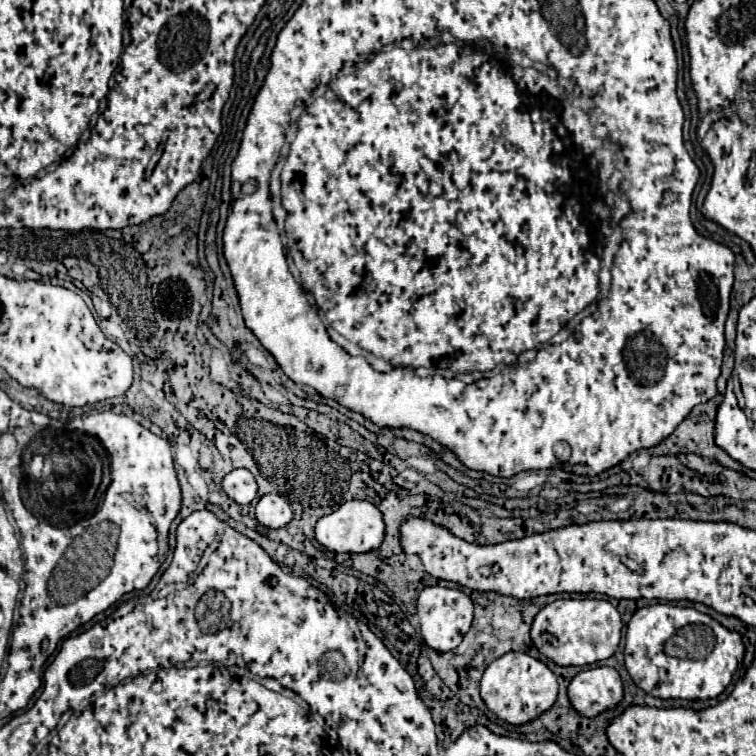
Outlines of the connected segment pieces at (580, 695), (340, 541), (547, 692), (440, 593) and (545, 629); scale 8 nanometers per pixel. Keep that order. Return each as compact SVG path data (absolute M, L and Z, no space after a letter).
M597 667L581 671L569 685L571 705L587 717L615 707L623 697L623 685L615 669Z
M347 501L335 513L321 517L315 525L317 541L335 553L371 551L371 549L379 547L379 543L383 541L383 531L385 531L383 517L381 517L379 509L375 505L371 505L369 501Z
M507 653L505 657L495 659L489 673L481 679L481 697L497 717L511 725L521 725L535 719L555 703L557 679L543 661L533 659L527 653Z
M425 587L417 599L417 615L425 643L435 651L451 651L451 645L459 645L459 641L463 641L467 629L471 627L473 611L473 601L461 589Z
M557 599L545 605L531 627L533 645L541 655L555 661L561 667L585 667L585 663L597 663L609 659L619 646L623 623L621 615L607 599Z

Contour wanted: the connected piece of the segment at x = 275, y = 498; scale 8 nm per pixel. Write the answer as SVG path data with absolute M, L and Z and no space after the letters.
M263 495L257 503L255 517L263 527L279 529L289 525L293 519L293 509L281 495Z

